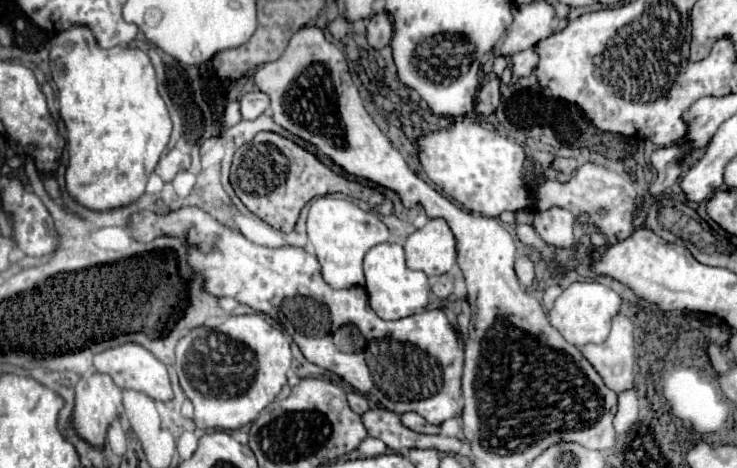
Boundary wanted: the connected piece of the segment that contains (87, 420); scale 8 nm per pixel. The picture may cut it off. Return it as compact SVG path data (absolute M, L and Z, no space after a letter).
M90 373L90 375L82 377L76 383L76 389L74 389L74 411L72 411L70 429L74 429L74 433L80 439L84 439L86 443L90 443L92 447L104 449L106 431L112 425L112 421L118 419L120 405L122 405L122 391L116 387L112 377L108 377L104 373Z

